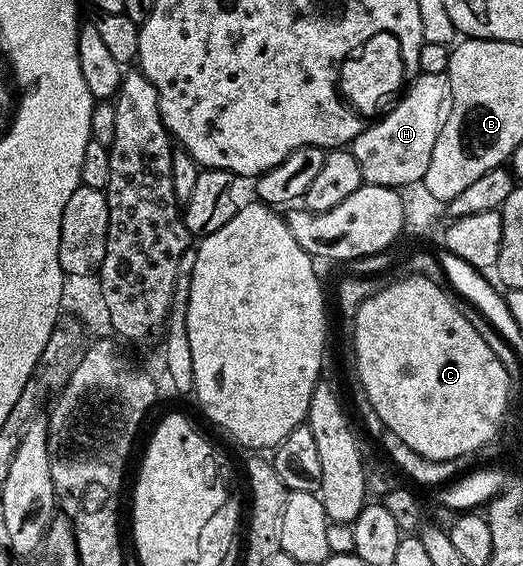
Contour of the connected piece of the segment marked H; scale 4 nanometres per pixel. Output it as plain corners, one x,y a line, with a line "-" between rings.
421,73
392,104
392,111
360,130
350,150
358,161
358,169
362,169
365,183
405,189
423,180
430,165
430,153
434,153
434,141
438,141
444,117
450,113
452,94
447,74

